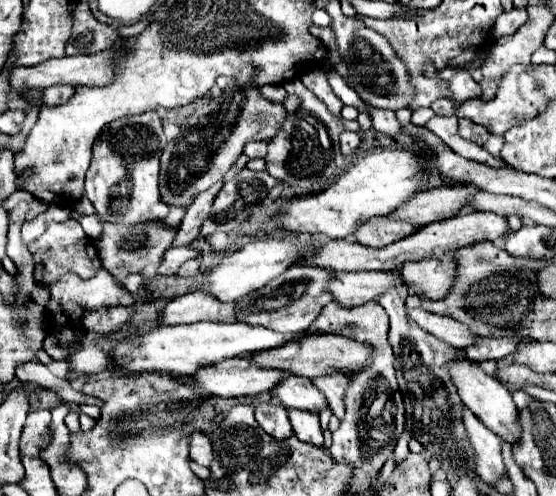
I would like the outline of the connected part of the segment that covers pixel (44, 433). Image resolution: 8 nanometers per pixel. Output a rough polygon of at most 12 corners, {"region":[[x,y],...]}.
{"region":[[34,411],[22,429],[20,455],[40,459],[52,441],[50,411]]}

